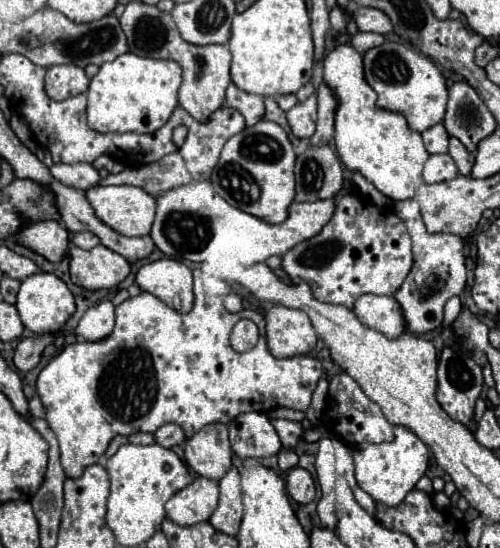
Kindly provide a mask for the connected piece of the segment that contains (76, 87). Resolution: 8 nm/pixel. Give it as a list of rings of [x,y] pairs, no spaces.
[[[51,66],[45,76],[45,92],[51,100],[67,100],[83,94],[89,88],[89,78],[79,66]]]

